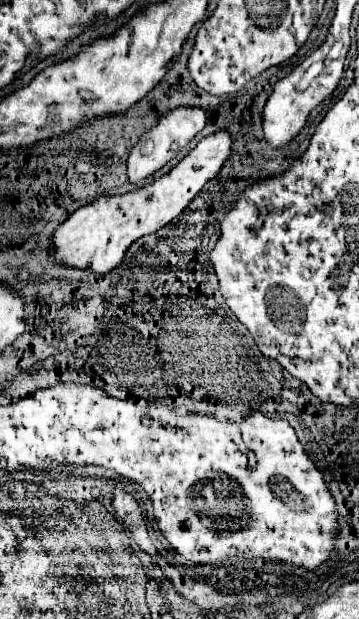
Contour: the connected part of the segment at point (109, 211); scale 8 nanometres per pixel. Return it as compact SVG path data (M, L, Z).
M216 132L212 136L206 136L166 176L154 180L146 188L124 196L102 196L92 204L78 208L52 234L54 260L80 270L92 266L92 272L98 276L108 274L110 270L122 264L124 254L132 246L132 242L136 242L144 234L156 232L162 226L170 224L196 198L204 184L212 180L222 168L222 164L228 160L230 144L232 138L228 132Z

